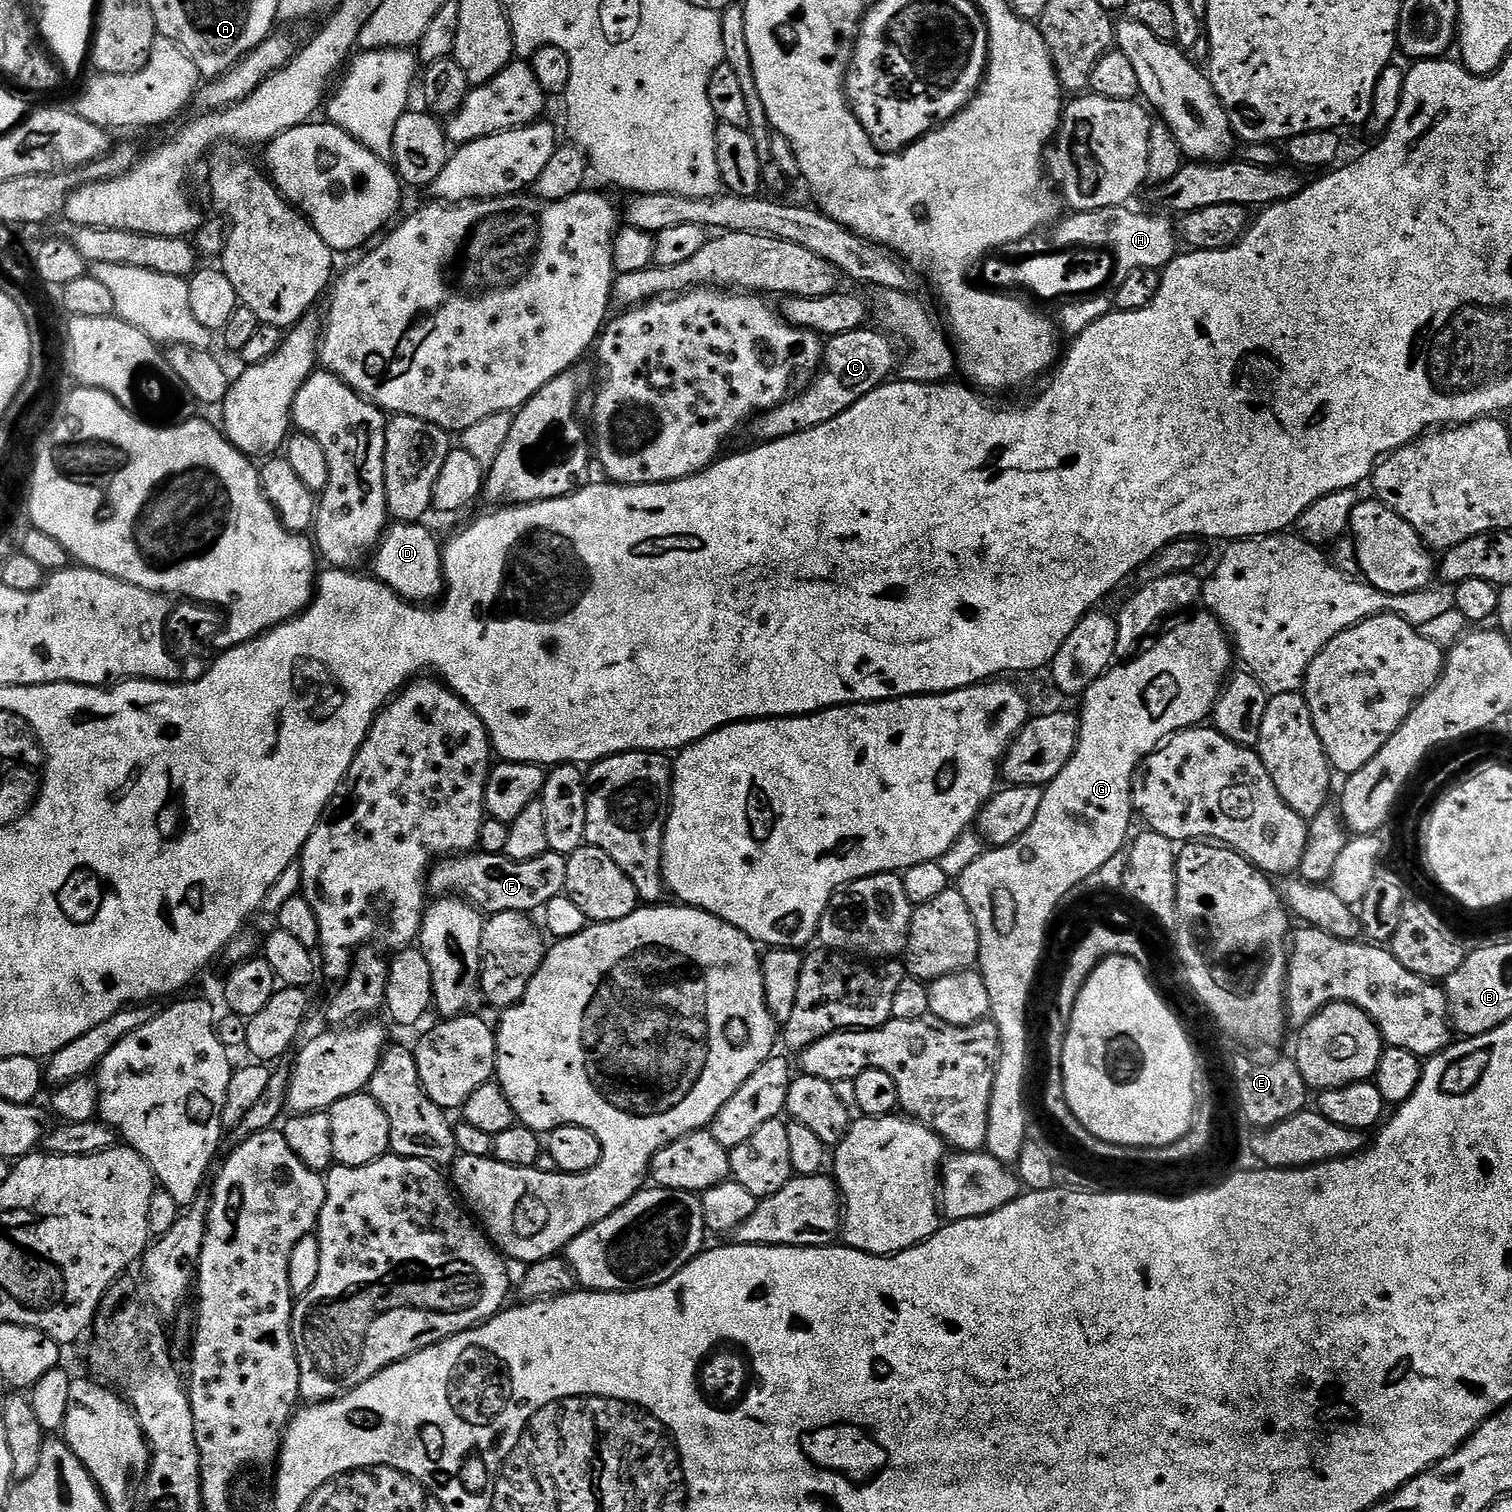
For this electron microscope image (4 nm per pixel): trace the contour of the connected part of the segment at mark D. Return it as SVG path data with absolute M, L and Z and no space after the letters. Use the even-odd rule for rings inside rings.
M392 522L385 527L380 543L374 549L374 555L371 557L370 569L371 575L380 583L384 584L390 590L394 590L404 600L413 602L428 602L432 595L439 593L442 588L444 578L444 557L442 555L441 541L436 541L436 536L427 528L427 523L417 522L414 524L401 524Z

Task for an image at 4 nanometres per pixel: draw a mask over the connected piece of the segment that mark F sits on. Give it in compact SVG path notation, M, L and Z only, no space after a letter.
M546 851L538 858L512 860L503 853L486 855L481 852L453 854L435 861L428 872L428 890L434 896L461 896L481 913L534 913L543 909L550 899L564 892L567 857Z

